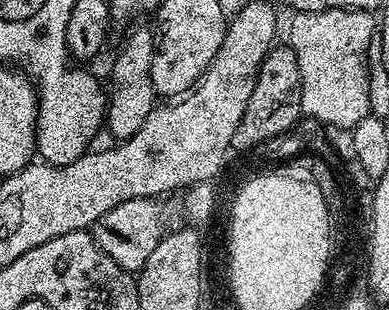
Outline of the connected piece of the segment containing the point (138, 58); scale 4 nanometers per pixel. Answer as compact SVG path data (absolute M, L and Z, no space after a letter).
M134 28L126 36L108 80L108 103L106 105L105 131L111 132L115 141L130 140L156 107L156 93L152 86L152 58L156 51L156 36L146 28Z

